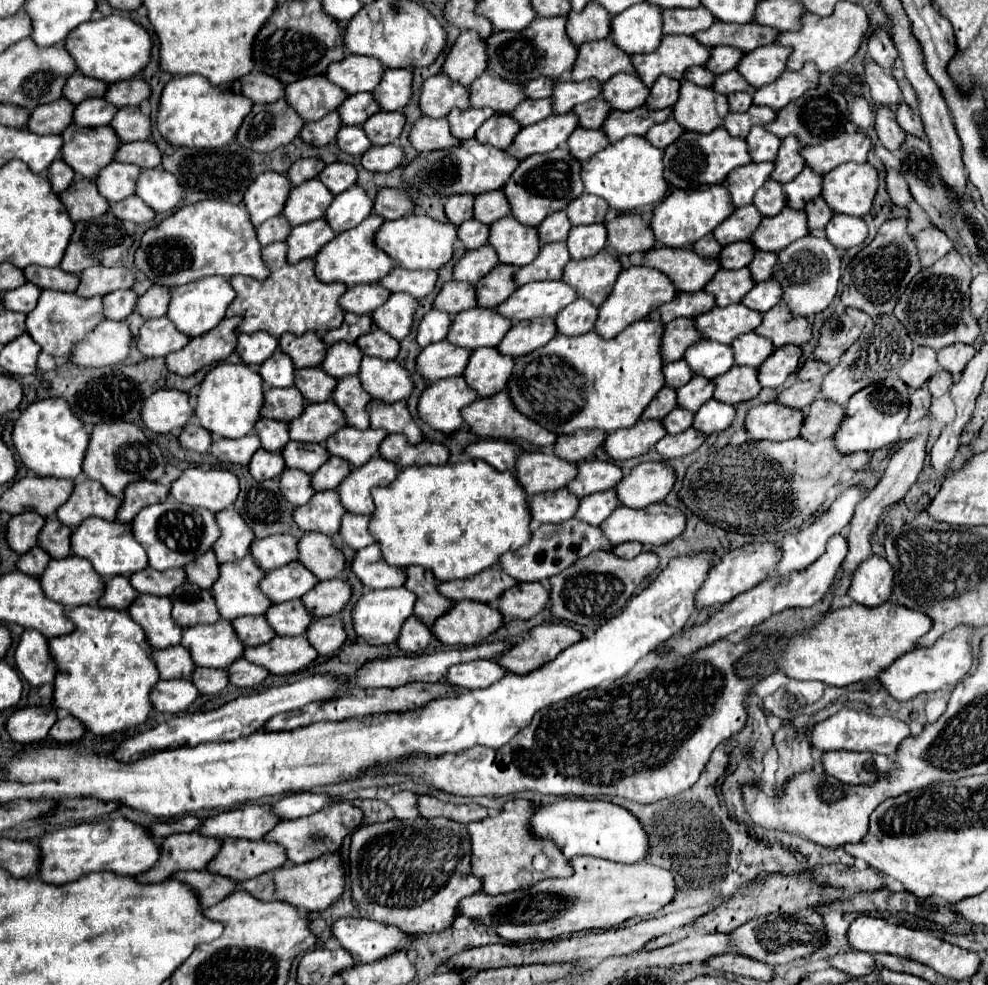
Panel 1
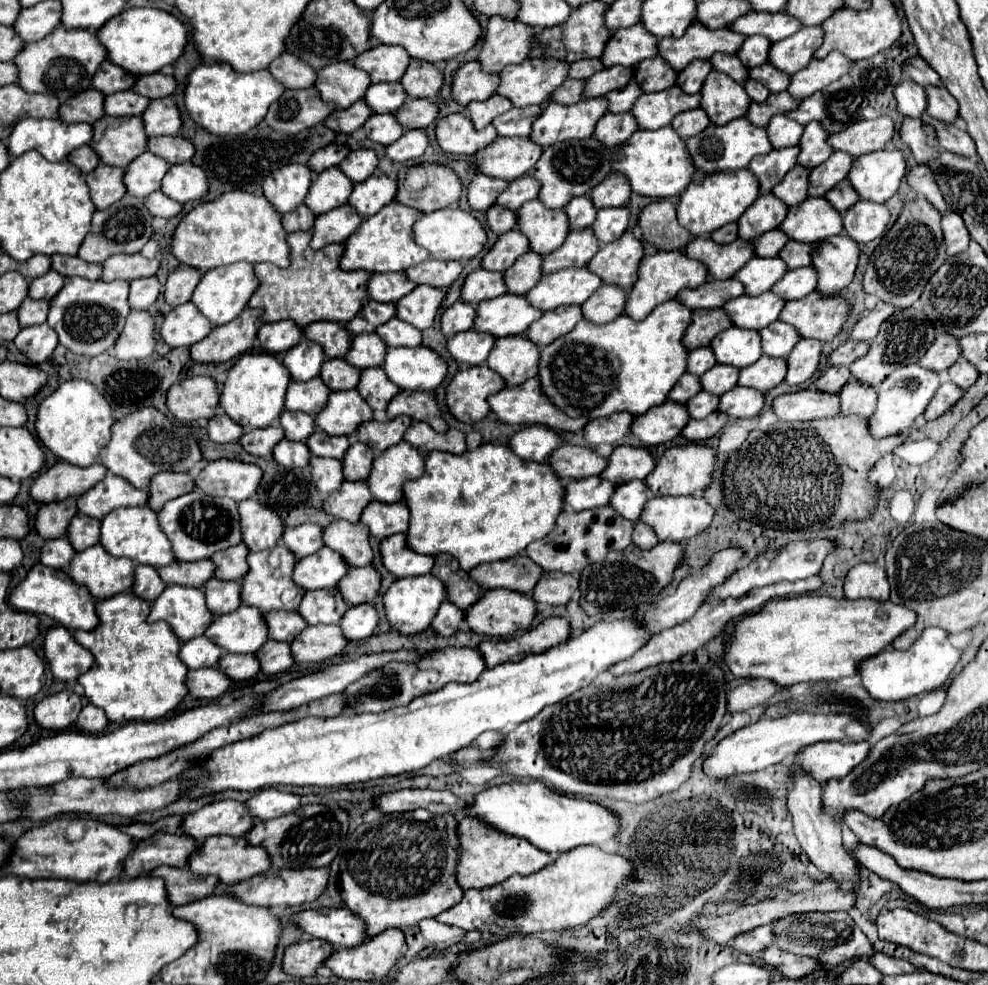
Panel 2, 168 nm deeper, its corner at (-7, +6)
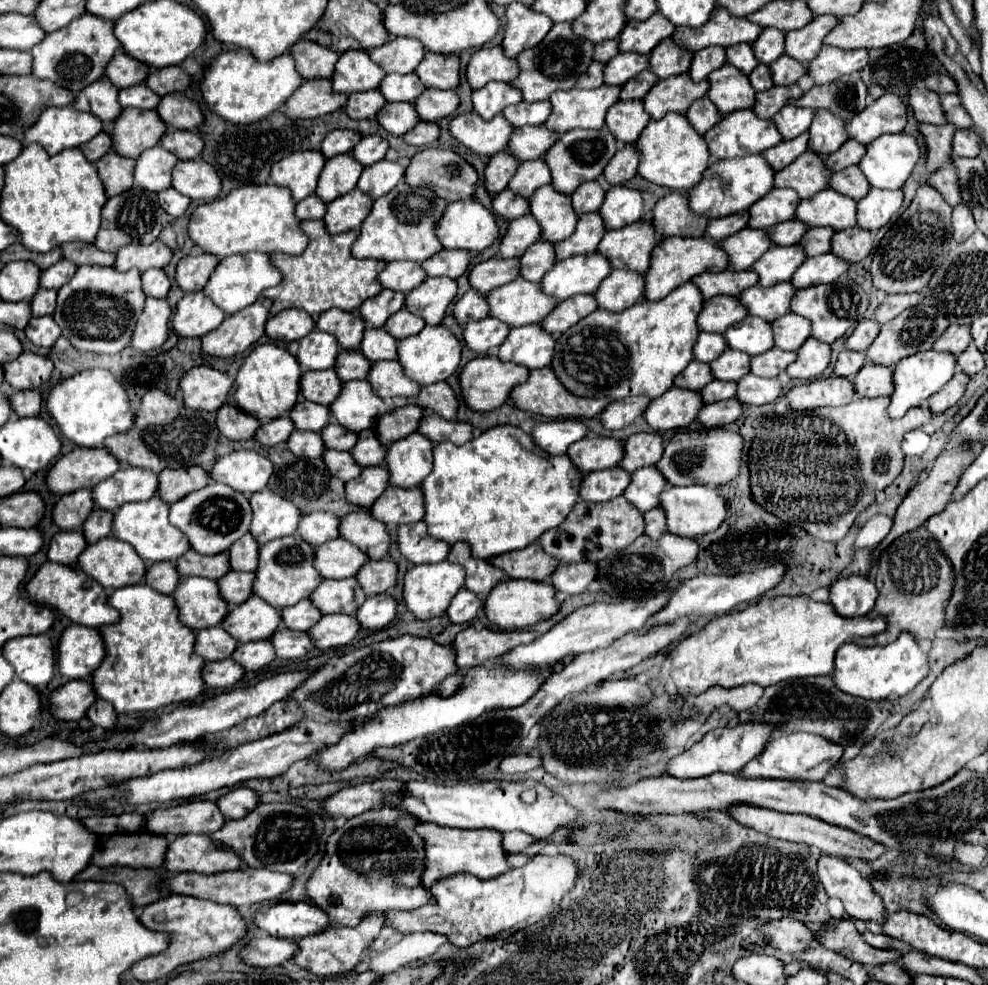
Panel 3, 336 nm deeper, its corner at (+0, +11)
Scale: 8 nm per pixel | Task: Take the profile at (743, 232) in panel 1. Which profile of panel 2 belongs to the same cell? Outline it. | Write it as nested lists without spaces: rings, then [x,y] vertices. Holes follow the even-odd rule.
[[[765,193],[757,197],[757,203],[741,215],[737,221],[739,225],[739,237],[741,239],[755,239],[765,231],[771,231],[779,227],[779,223],[787,215],[787,205],[781,203],[773,193]]]

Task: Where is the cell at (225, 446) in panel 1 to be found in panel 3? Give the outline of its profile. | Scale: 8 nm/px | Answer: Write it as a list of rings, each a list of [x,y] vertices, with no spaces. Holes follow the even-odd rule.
[[[282,416],[282,418],[262,424],[260,430],[256,432],[256,440],[262,442],[264,446],[276,446],[276,444],[286,442],[294,430],[296,430],[294,422],[288,416]]]

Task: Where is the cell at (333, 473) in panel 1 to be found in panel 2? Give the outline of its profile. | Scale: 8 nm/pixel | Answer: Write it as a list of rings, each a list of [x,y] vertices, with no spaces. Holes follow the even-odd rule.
[[[353,443],[347,449],[341,463],[343,463],[345,481],[363,481],[371,471],[373,451],[369,451],[369,447],[365,443]]]

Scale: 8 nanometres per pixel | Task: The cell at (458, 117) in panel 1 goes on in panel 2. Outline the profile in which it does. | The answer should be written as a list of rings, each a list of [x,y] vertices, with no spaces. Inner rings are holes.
[[[491,95],[487,101],[473,101],[467,105],[467,113],[469,113],[469,119],[473,123],[475,129],[483,129],[487,127],[497,115],[509,111],[513,105],[509,99],[505,97],[499,97],[499,95]]]

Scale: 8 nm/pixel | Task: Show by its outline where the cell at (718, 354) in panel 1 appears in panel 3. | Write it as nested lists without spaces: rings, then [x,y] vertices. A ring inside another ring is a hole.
[[[746,316],[742,322],[736,322],[734,326],[730,326],[730,330],[726,330],[724,336],[730,348],[746,352],[750,356],[756,356],[774,348],[772,322],[766,322],[764,318]]]

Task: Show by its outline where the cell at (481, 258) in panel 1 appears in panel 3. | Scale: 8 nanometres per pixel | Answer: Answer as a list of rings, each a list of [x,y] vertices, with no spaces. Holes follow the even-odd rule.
[[[526,214],[522,218],[512,220],[500,244],[500,256],[502,258],[516,258],[516,256],[520,258],[530,244],[540,240],[540,234],[542,234],[542,228],[538,226],[538,222],[534,222],[534,216]]]

